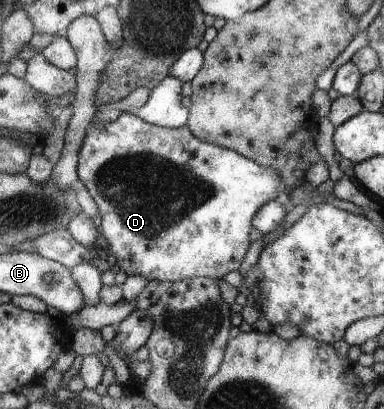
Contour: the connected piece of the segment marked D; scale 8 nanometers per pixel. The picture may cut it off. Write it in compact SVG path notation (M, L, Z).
M122 112L116 120L105 123L105 126L101 126L99 121L96 123L94 121L89 122L88 132L85 132L85 140L80 147L81 150L77 154L79 184L84 185L97 203L99 216L102 220L99 226L101 234L108 242L109 252L115 255L116 262L122 266L127 276L129 274L143 274L151 281L182 281L195 277L211 278L216 281L224 279L232 270L239 270L241 262L245 260L245 254L247 254L249 244L252 241L249 240L251 220L254 220L254 216L271 200L283 200L278 194L281 181L273 170L255 164L254 160L244 157L242 153L199 140L187 126L183 128L160 127L159 125L151 125L135 114Z

